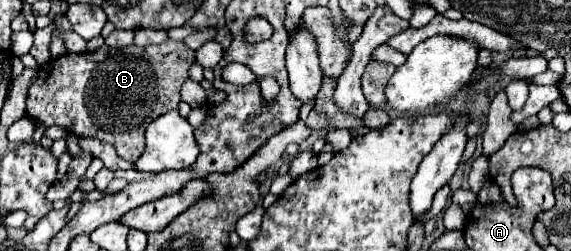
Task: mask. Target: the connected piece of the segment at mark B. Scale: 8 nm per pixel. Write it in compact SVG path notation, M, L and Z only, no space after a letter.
M167 40L163 42L163 64L155 64L155 60L159 60L159 56L147 56L145 48L135 44L125 48L101 46L95 52L83 54L63 54L37 70L27 92L27 116L43 126L61 126L79 138L97 138L113 144L123 160L135 162L145 150L145 130L149 122L179 106L179 90L189 80L187 70L191 70L191 62L195 62L195 52L179 40Z

